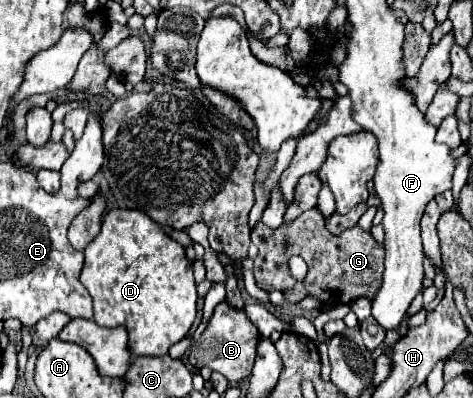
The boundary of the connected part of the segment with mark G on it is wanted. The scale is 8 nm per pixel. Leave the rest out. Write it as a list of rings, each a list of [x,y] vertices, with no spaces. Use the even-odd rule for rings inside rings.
[[[319,208],[307,210],[299,218],[291,222],[283,222],[277,230],[271,230],[261,220],[251,230],[251,242],[259,248],[259,256],[255,258],[255,280],[257,286],[273,292],[273,290],[289,290],[295,286],[295,278],[289,272],[289,258],[301,256],[307,262],[307,276],[303,280],[309,296],[321,300],[327,306],[351,304],[357,298],[375,298],[375,290],[379,290],[379,282],[383,282],[383,258],[385,250],[381,244],[373,240],[369,232],[363,232],[359,226],[345,230],[341,236],[333,236],[323,222],[323,214]]]

